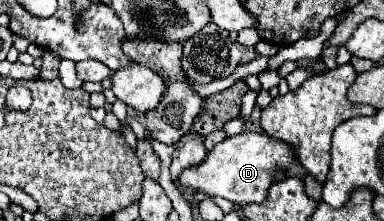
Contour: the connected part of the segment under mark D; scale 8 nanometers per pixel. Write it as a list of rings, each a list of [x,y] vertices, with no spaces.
[[[240,133],[218,143],[196,167],[182,171],[182,175],[178,177],[178,187],[188,187],[206,193],[208,197],[222,197],[234,205],[262,203],[272,185],[274,171],[284,171],[284,167],[292,161],[292,155],[292,147],[264,133]]]

